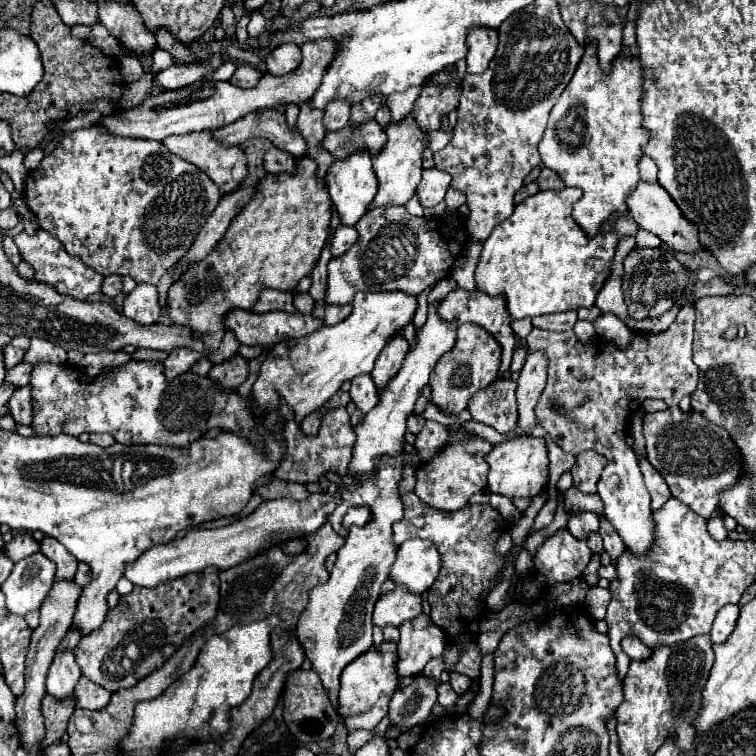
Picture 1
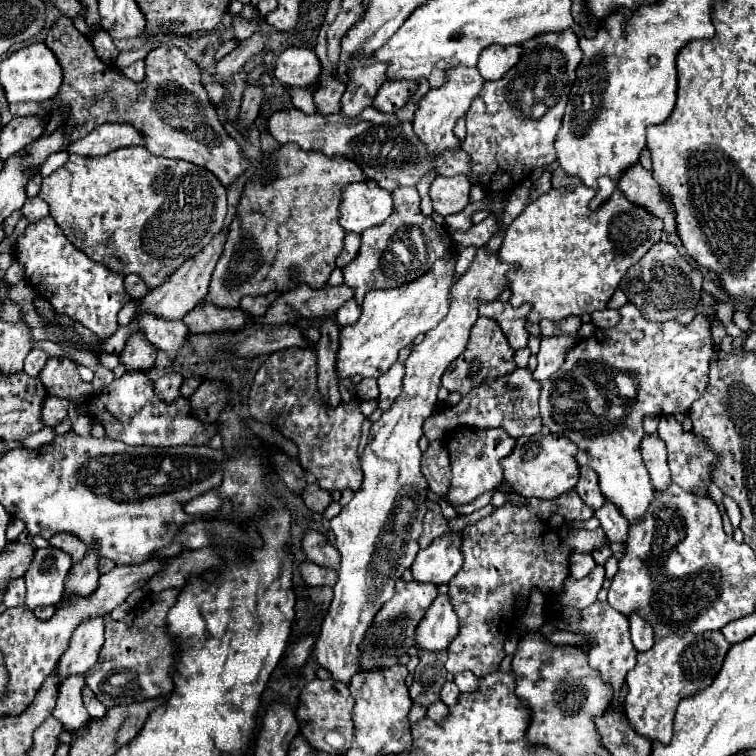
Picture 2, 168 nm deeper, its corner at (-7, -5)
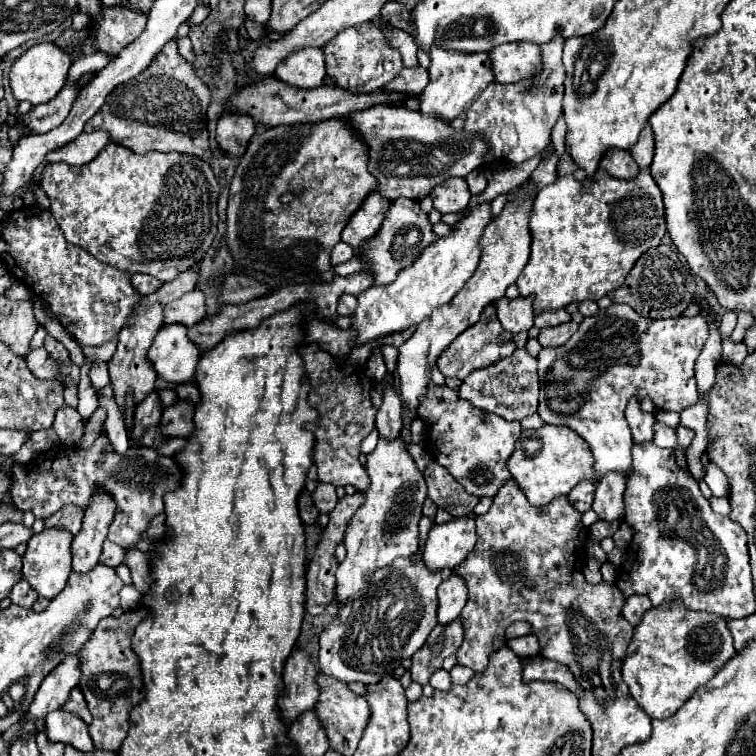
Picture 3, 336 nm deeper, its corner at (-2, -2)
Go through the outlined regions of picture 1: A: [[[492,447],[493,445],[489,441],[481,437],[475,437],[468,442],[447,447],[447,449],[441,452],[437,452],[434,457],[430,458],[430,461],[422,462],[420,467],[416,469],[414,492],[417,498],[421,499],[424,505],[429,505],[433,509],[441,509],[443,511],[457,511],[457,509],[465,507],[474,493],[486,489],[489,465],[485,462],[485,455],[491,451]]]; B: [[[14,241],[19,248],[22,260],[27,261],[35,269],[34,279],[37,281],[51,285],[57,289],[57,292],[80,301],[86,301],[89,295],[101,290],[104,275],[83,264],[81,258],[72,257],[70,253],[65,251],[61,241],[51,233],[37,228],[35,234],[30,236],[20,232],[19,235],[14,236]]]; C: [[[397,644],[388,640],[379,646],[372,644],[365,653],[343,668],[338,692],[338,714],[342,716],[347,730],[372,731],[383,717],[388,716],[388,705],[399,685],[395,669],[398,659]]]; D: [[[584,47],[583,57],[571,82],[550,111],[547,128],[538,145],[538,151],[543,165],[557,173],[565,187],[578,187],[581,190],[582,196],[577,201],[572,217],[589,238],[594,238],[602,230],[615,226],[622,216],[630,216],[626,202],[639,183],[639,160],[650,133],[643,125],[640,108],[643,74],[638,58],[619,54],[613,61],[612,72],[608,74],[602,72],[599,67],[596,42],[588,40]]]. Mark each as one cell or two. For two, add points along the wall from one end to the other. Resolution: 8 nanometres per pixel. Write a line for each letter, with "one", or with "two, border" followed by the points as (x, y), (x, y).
A: one
B: one
C: one
D: one

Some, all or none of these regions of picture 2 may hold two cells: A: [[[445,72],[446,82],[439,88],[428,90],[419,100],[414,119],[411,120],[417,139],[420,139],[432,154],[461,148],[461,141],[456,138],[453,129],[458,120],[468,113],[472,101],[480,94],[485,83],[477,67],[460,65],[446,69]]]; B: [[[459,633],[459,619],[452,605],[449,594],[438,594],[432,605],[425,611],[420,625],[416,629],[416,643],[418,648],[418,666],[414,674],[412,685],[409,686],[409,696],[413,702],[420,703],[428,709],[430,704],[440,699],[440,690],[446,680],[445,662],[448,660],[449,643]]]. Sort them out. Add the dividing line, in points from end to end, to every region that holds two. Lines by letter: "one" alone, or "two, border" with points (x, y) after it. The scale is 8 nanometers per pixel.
A: one
B: two, border (418, 649), (433, 650), (447, 649)

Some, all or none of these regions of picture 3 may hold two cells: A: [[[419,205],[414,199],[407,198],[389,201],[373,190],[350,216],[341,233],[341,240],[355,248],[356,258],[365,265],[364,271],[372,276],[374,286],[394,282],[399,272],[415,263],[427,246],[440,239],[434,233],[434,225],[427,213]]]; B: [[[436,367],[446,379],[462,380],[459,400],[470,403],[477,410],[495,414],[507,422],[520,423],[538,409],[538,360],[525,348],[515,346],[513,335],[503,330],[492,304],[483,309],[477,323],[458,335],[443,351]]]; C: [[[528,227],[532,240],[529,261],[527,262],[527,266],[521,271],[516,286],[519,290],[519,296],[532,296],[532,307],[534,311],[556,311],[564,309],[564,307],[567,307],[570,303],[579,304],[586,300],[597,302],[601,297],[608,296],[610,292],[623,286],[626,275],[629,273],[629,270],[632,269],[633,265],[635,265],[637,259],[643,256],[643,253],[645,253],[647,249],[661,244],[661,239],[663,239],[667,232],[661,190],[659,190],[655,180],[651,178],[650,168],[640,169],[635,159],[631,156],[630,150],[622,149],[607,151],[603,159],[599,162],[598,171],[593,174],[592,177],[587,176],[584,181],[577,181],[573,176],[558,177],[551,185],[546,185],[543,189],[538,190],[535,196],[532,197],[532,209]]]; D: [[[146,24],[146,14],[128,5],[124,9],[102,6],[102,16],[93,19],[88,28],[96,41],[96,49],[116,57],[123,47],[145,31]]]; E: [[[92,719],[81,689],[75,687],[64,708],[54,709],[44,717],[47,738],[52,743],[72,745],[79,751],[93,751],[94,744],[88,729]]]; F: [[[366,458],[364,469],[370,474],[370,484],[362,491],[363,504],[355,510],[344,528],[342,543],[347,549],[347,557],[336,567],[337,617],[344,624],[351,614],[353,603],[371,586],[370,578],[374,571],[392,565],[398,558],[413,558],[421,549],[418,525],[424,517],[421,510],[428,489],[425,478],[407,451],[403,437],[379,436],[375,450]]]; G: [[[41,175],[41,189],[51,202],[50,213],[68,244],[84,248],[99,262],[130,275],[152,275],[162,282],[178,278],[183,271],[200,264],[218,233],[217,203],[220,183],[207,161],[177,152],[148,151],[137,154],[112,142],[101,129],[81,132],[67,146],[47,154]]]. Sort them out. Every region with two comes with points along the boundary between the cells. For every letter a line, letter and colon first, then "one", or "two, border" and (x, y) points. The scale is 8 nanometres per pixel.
A: two, border (391, 201), (378, 228), (358, 247), (356, 252)
B: two, border (517, 349), (488, 366), (473, 370), (462, 380)
C: two, border (598, 169), (601, 168), (608, 174), (622, 179), (635, 178), (640, 169)
D: one
E: two, border (63, 708), (76, 714), (87, 725)
F: one
G: two, border (112, 142), (83, 164), (73, 165), (61, 161), (46, 164)

